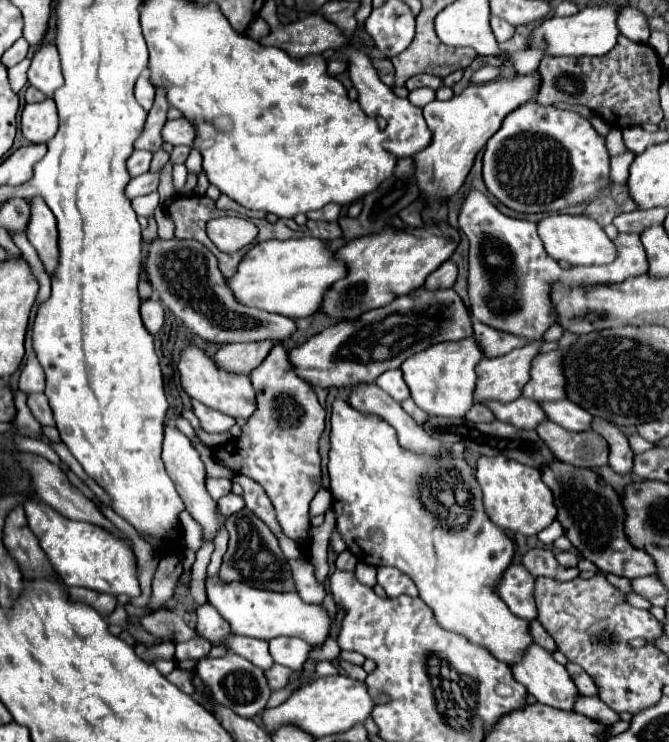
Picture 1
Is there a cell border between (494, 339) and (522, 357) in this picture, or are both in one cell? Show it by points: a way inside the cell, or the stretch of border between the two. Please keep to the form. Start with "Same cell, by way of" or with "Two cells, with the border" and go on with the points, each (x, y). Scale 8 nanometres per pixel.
Two cells, with the border (485, 357), (497, 358), (498, 356), (503, 356), (514, 350), (514, 348), (521, 348), (529, 344), (529, 341)

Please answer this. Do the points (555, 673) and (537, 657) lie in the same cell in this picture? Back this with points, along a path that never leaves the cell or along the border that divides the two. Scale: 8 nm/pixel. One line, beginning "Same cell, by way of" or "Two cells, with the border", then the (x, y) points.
Same cell, by way of (555, 672)

